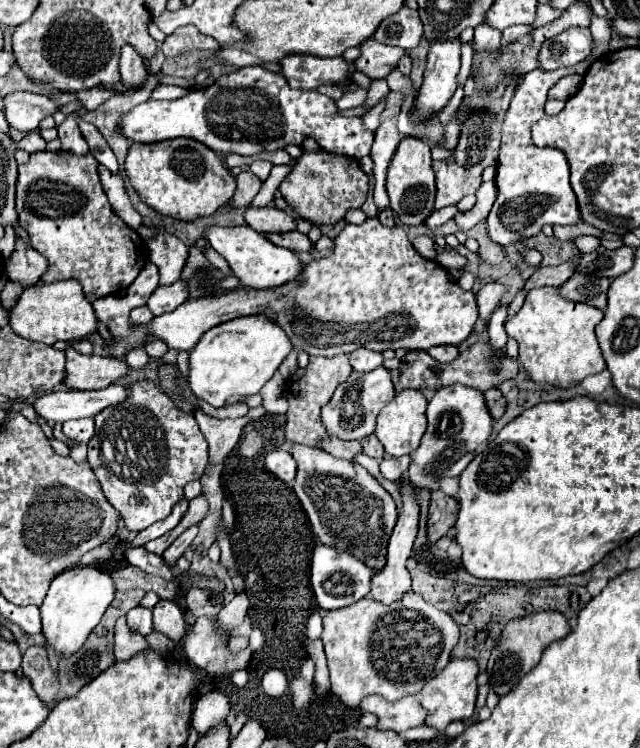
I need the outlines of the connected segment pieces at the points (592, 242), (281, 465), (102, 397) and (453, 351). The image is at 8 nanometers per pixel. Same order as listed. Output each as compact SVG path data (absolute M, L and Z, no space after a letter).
M580 236L574 240L574 244L580 252L590 252L590 250L596 250L600 246L600 240L596 236Z
M278 448L270 454L266 454L264 458L264 466L278 476L282 482L286 482L288 486L294 484L294 476L296 476L296 462L292 458L292 454L286 448Z
M110 384L108 388L94 392L78 390L60 390L44 392L34 400L34 410L46 422L66 422L74 418L92 418L110 404L118 404L126 398L126 388L120 384Z
M440 344L438 348L430 348L428 354L438 362L450 362L450 360L454 360L458 356L458 348L448 346L448 344Z

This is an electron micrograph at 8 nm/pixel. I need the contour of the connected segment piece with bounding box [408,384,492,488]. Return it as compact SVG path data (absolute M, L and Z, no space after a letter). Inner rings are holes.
M460 384L438 390L434 398L428 402L426 418L428 418L428 428L422 436L422 442L414 452L410 452L412 462L408 466L408 480L416 488L436 486L438 474L448 470L464 454L478 452L492 432L492 416L486 408L482 392L470 390Z

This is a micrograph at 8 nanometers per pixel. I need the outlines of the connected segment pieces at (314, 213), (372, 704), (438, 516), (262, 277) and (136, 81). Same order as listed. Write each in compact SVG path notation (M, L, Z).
M304 152L280 184L280 192L294 212L316 224L336 224L350 208L360 208L368 196L368 176L358 160L330 152Z
M366 696L366 700L360 704L360 710L378 716L378 728L394 732L422 726L426 718L426 710L420 706L416 696L404 696L396 702L388 702L382 696Z
M434 490L428 508L428 540L436 542L442 538L456 524L456 514L458 502L446 496L442 490Z
M208 226L204 232L208 244L228 262L242 286L254 290L274 290L300 278L302 262L292 250L274 246L266 236L246 226Z
M124 46L122 48L120 74L122 74L122 82L126 86L130 86L130 88L142 88L146 78L148 78L144 60L140 58L140 54L132 46Z

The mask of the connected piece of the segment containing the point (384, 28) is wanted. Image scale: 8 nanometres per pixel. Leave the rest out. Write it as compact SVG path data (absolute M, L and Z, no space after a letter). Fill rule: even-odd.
M402 6L394 16L382 20L378 30L374 32L374 40L390 46L400 46L404 50L414 50L422 40L422 22L418 12Z

